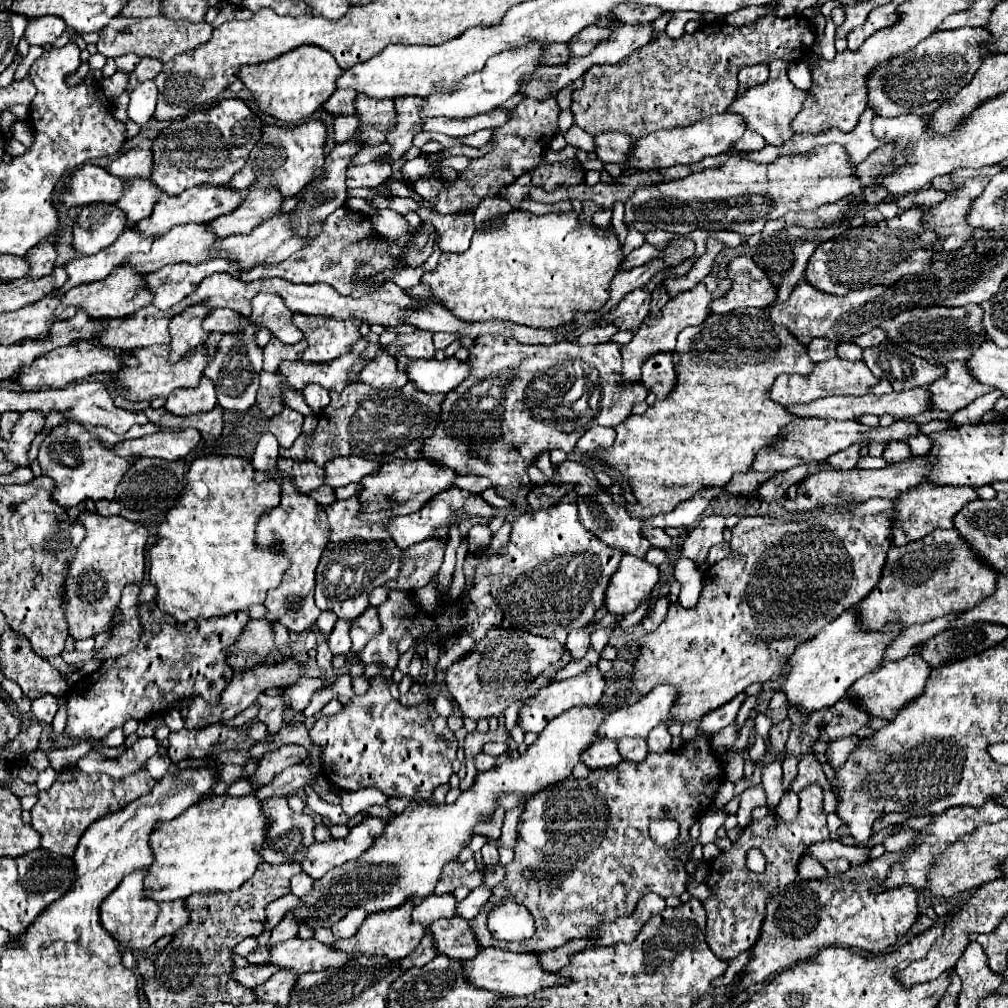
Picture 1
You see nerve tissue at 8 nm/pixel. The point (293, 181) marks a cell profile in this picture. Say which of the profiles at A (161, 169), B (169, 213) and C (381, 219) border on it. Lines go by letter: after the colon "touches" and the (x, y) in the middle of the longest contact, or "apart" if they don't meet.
A: touches (248, 156)
B: touches (234, 189)
C: apart

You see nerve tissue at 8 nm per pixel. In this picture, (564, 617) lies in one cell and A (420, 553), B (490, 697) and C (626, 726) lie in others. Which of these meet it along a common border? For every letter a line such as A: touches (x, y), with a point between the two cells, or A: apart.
A: touches (403, 589)
B: touches (522, 630)
C: apart

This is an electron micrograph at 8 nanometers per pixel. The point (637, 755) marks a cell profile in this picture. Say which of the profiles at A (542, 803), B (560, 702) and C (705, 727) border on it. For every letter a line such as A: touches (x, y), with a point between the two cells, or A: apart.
A: touches (636, 762)
B: apart
C: apart

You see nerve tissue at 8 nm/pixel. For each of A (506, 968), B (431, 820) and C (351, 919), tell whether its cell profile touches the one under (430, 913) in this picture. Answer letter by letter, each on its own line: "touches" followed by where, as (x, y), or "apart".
A: apart
B: touches (424, 897)
C: apart

